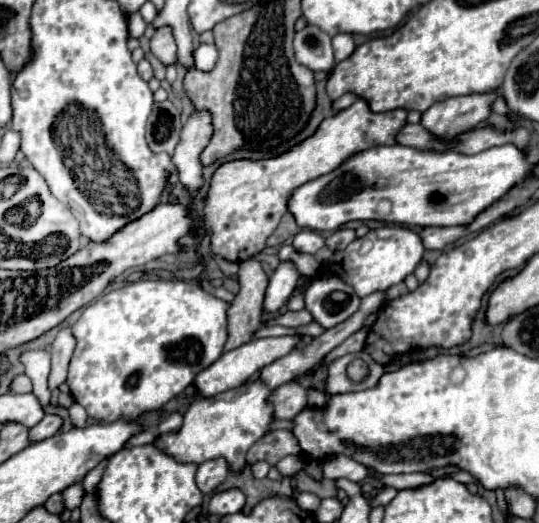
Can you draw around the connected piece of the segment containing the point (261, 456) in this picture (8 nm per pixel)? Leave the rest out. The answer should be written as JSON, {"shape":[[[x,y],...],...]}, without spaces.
{"shape":[[[271,431],[263,435],[247,453],[249,465],[253,461],[267,461],[269,465],[275,465],[285,455],[299,455],[301,449],[297,449],[297,441],[291,435],[291,431]]]}

